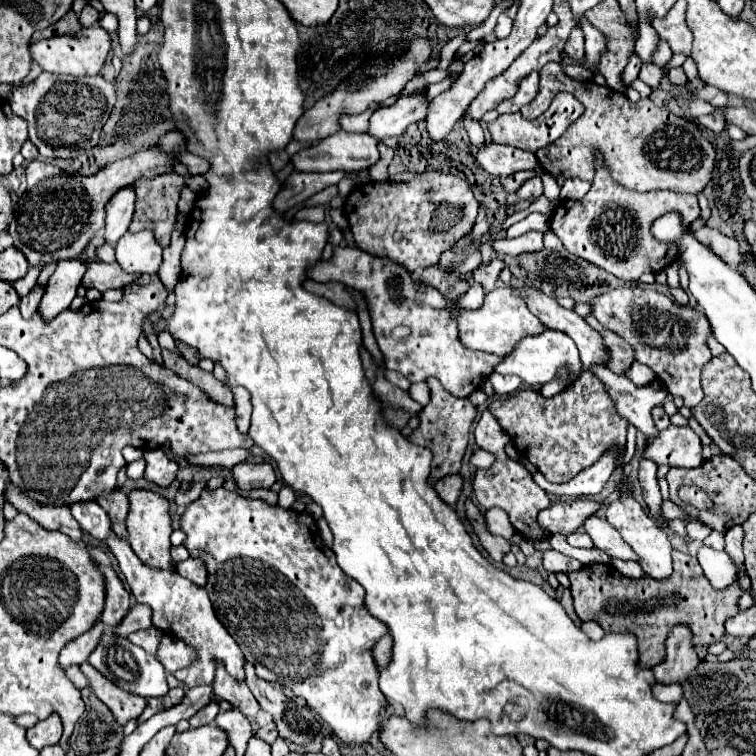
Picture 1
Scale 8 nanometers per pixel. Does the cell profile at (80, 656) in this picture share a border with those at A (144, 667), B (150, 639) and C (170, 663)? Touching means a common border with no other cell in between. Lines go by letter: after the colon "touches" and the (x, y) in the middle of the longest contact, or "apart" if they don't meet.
A: touches (96, 644)
B: apart
C: apart

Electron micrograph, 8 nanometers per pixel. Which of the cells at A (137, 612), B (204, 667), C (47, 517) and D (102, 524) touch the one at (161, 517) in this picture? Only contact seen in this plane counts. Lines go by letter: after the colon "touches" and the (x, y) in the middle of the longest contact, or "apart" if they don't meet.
A: apart
B: touches (144, 561)
C: apart
D: apart

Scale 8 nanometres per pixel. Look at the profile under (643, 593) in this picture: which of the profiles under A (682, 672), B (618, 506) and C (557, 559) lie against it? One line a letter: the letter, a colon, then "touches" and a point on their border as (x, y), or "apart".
A: touches (668, 636)
B: touches (665, 577)
C: touches (576, 570)

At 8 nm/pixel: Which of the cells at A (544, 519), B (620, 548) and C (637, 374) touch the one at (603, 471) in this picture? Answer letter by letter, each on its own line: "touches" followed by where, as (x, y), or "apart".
A: touches (580, 497)
B: apart
C: apart

